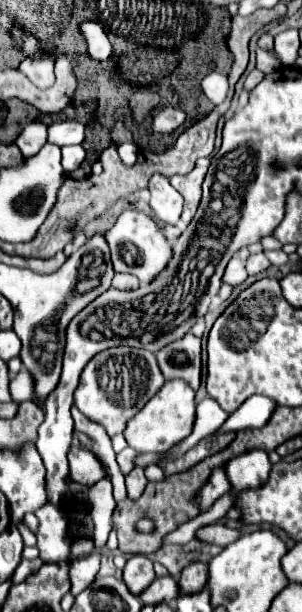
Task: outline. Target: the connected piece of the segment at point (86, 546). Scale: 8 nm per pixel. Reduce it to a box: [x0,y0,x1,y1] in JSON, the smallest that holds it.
[72,539,94,559]

